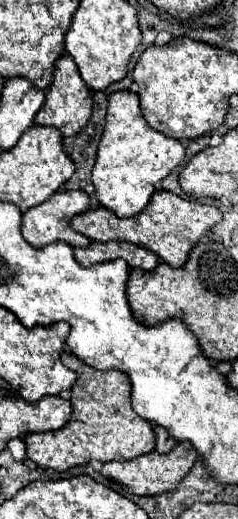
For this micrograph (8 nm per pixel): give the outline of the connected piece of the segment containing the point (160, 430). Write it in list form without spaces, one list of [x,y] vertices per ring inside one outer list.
[[[155,426],[155,434],[157,434],[157,452],[161,452],[161,454],[171,452],[171,448],[177,444],[177,440],[163,426]]]

